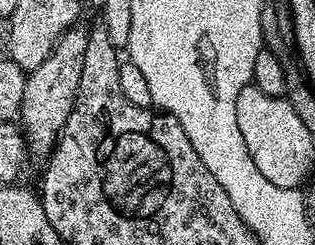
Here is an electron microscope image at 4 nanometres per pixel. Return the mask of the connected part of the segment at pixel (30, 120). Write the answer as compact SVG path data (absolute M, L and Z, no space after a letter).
M76 27L65 31L65 35L57 39L55 50L49 55L49 59L45 59L41 67L27 73L25 99L21 99L21 111L17 121L27 139L27 148L32 154L50 154L55 148L55 142L59 140L59 133L73 111L77 83L81 83L81 66L85 63L86 43L86 28Z

